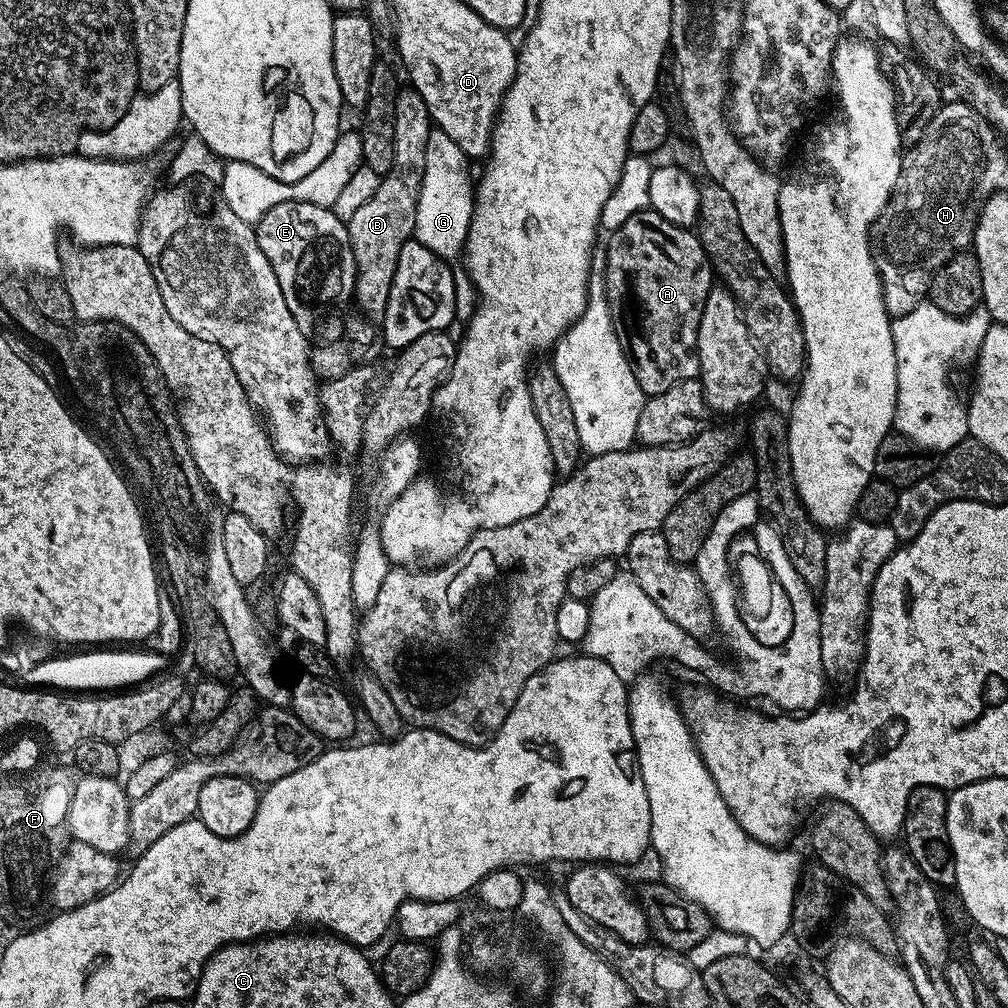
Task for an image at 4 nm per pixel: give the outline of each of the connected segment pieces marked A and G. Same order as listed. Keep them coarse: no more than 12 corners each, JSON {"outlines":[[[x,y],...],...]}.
{"outlines":[[[653,210],[606,251],[640,389],[699,377],[714,287],[695,231]],[[445,132],[426,142],[415,239],[459,261],[474,203],[470,157]]]}

